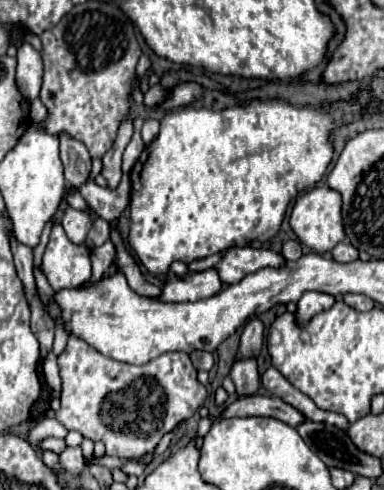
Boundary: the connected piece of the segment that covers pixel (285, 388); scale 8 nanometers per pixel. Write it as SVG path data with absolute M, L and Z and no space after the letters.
M270 367L264 375L262 375L262 385L276 397L280 399L286 399L286 403L294 403L294 407L298 407L298 411L306 411L306 415L310 415L312 421L320 421L320 423L330 423L330 425L336 425L336 427L346 427L348 425L348 419L344 415L338 415L338 413L328 413L328 411L322 411L314 405L314 401L310 397L306 397L302 391L298 391L296 387L292 387L286 377Z

